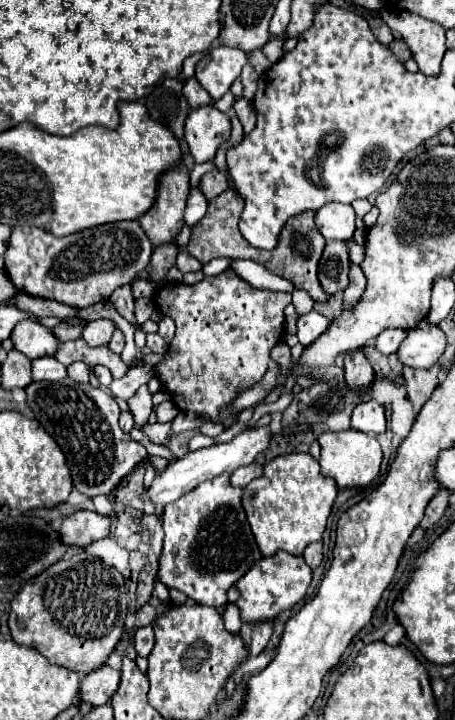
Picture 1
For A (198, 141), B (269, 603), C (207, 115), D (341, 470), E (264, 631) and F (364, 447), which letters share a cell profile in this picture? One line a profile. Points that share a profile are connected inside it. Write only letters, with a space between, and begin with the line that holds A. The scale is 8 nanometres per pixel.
A C
B
D F
E

